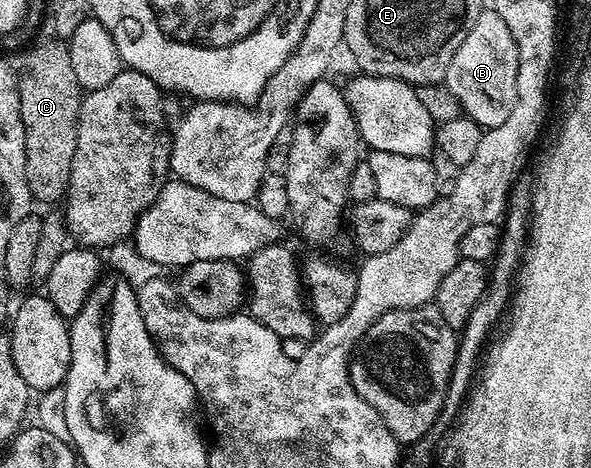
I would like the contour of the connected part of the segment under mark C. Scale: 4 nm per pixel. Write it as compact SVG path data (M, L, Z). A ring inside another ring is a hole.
M60 40L51 41L37 41L28 50L33 49L25 56L24 67L19 67L16 87L24 125L26 180L30 184L30 192L37 203L56 204L68 193L74 148L78 144L82 91L78 76L74 76L74 68L70 65L67 45Z

